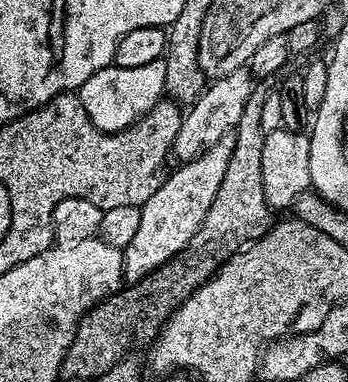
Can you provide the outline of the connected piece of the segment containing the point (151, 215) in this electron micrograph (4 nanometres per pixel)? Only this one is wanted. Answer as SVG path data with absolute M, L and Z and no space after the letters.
M234 132L225 134L225 138L217 138L217 142L197 158L180 163L179 169L160 184L153 198L141 205L141 226L137 226L133 242L123 249L123 278L127 284L136 284L157 270L157 266L169 262L169 258L185 250L189 238L197 234L201 222L205 222L205 214L209 214L209 206L213 206L213 198L217 198L217 189L225 179L234 141Z

